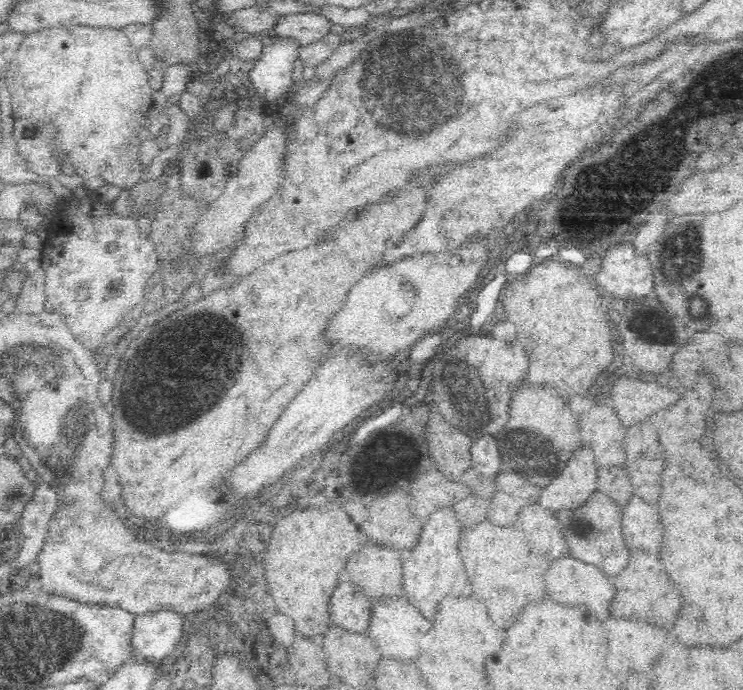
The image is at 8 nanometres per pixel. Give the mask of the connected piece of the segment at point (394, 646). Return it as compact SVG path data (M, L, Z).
M372 602L372 610L370 610L370 626L368 626L368 634L372 636L372 642L376 644L376 648L384 654L396 656L396 658L408 658L410 650L408 650L408 638L412 638L412 652L418 654L418 640L426 638L430 634L430 622L420 614L418 608L398 608L394 610L394 606L390 602Z

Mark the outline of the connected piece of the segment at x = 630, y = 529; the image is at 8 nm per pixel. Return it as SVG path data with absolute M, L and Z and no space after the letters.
M632 496L626 504L626 542L630 548L648 550L657 557L663 541L662 520L658 518L658 508L640 496Z

